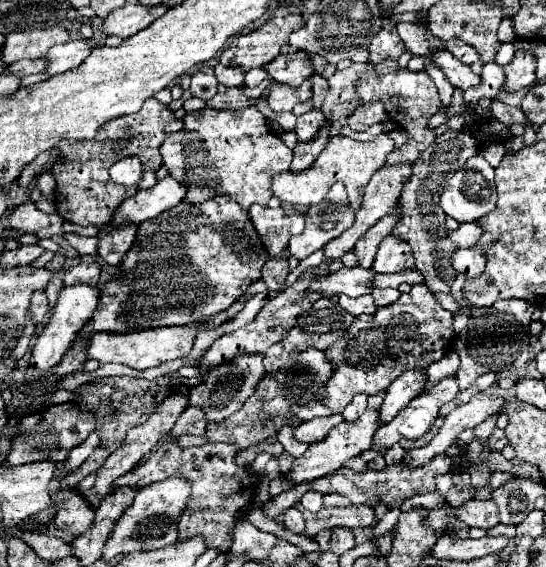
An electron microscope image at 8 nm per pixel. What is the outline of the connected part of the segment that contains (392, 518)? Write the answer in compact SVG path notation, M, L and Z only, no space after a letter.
M400 507L388 509L386 515L384 515L384 519L378 521L378 525L374 527L374 537L372 539L378 539L378 537L382 537L382 533L392 531L396 527L396 523L398 523L398 515L400 515Z

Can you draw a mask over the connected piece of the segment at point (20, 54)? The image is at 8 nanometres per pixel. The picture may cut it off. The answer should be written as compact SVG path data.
M62 27L10 33L4 43L2 59L4 59L4 65L16 63L20 59L38 59L38 57L44 57L52 45L68 43L68 41L70 41L70 35Z

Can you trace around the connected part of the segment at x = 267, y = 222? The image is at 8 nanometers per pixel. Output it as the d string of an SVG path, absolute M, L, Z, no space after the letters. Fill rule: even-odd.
M252 205L250 215L260 239L264 239L264 247L268 247L270 257L282 255L290 237L304 229L304 211L292 205L280 205L278 209Z

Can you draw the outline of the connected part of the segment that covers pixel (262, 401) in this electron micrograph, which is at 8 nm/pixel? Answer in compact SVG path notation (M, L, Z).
M282 345L270 347L264 357L266 377L258 383L256 393L244 403L244 407L224 419L222 423L208 423L206 437L210 441L224 441L238 445L240 449L248 449L276 435L284 425L298 425L298 417L292 413L292 405L308 405L312 401L324 399L324 385L332 377L332 361L324 351L316 347L308 347L306 351L284 351Z

